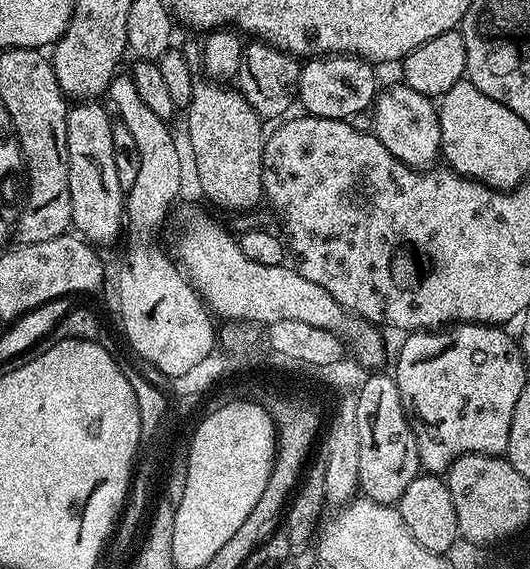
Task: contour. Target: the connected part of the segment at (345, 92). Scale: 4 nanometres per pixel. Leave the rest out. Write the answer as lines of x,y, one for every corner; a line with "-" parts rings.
335,54
332,56
318,56
310,58
302,65
301,75
299,76
299,88
297,96
299,106
302,106
306,115
315,118
340,118
342,120
356,119
356,114
361,114
370,109
373,99
379,93
377,86
377,74
374,63
367,62
363,58
355,58
352,54

